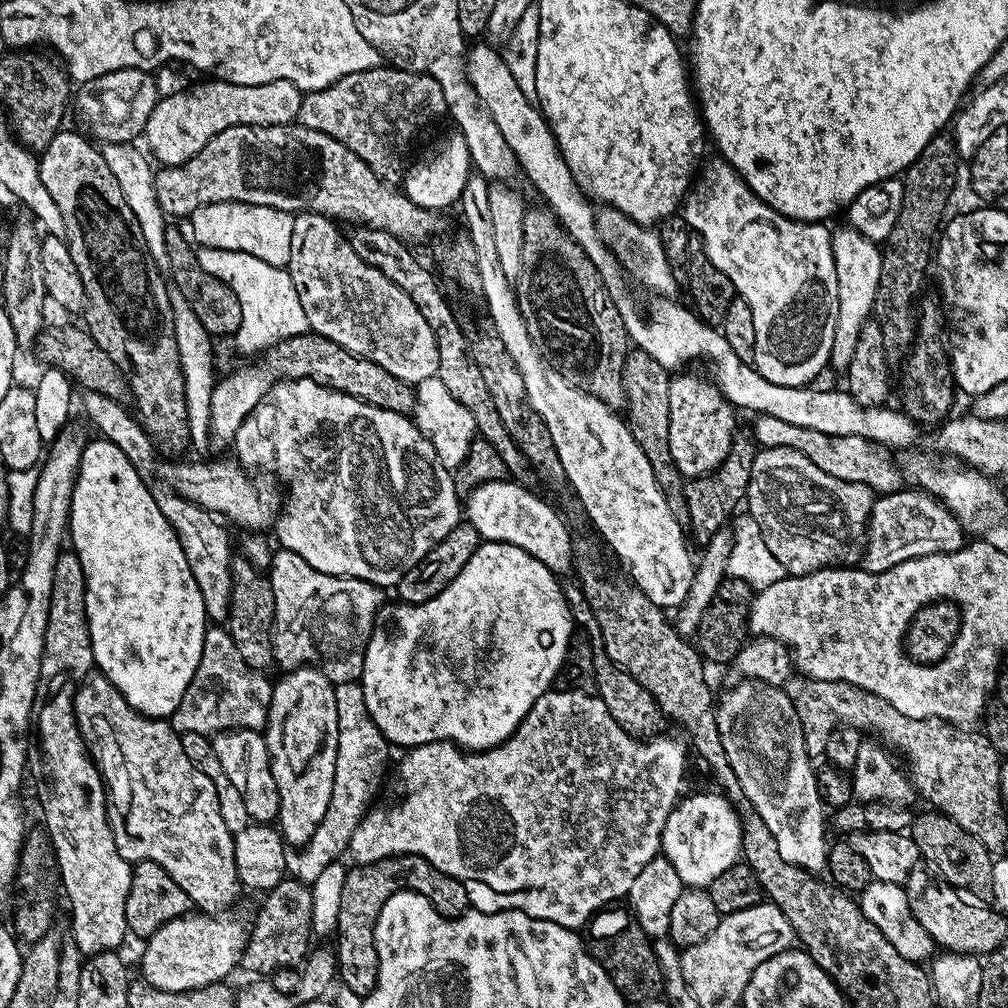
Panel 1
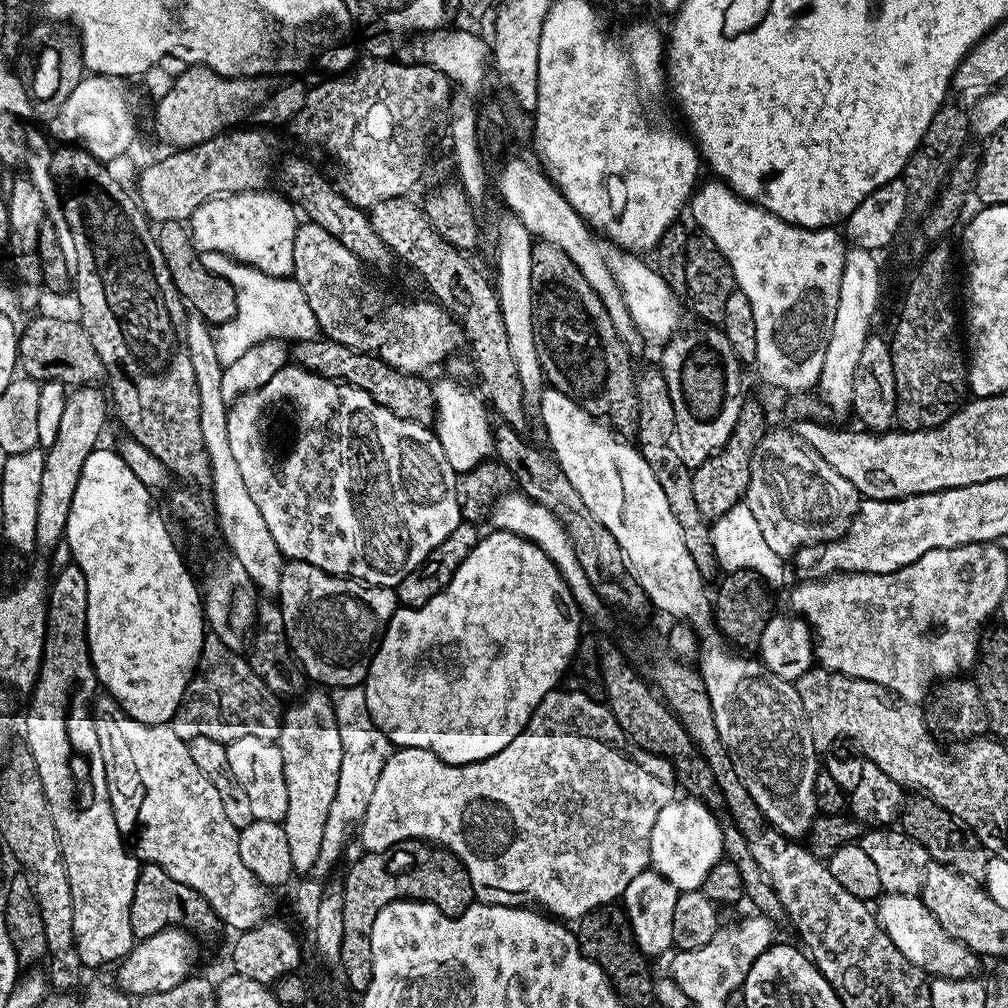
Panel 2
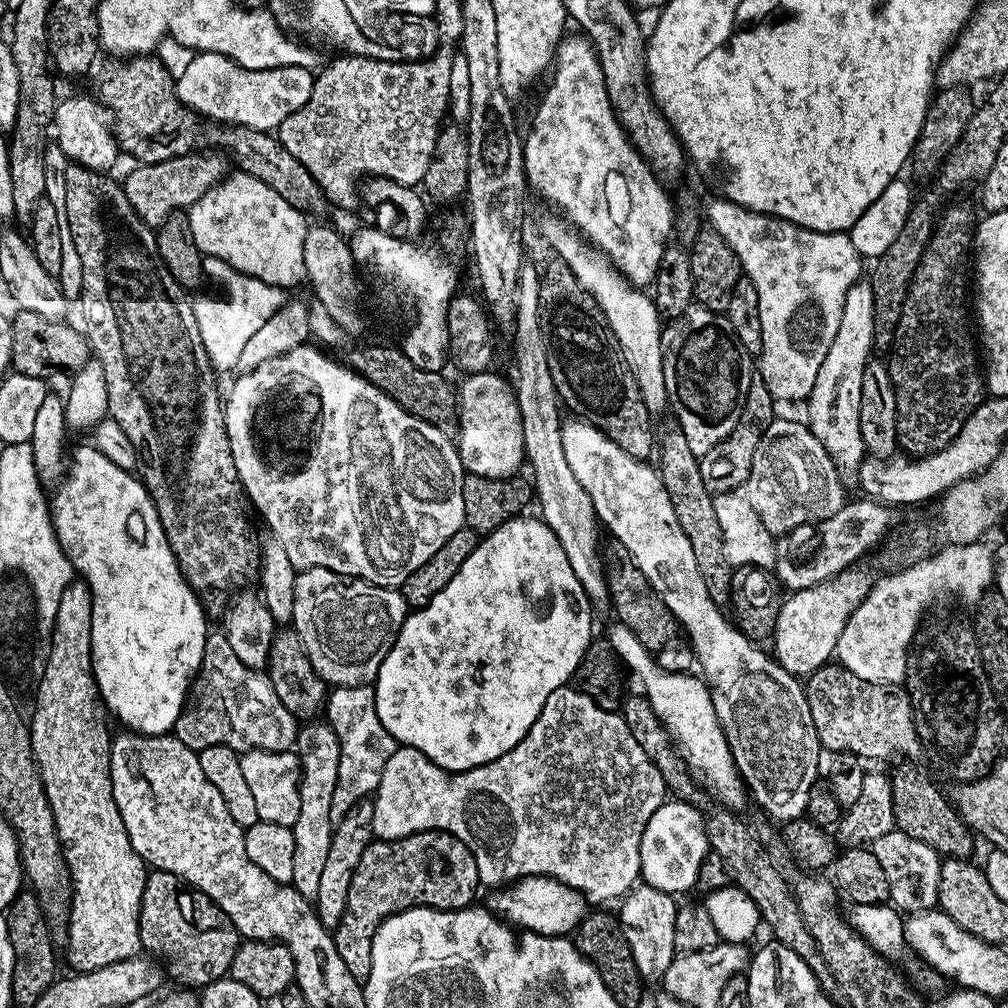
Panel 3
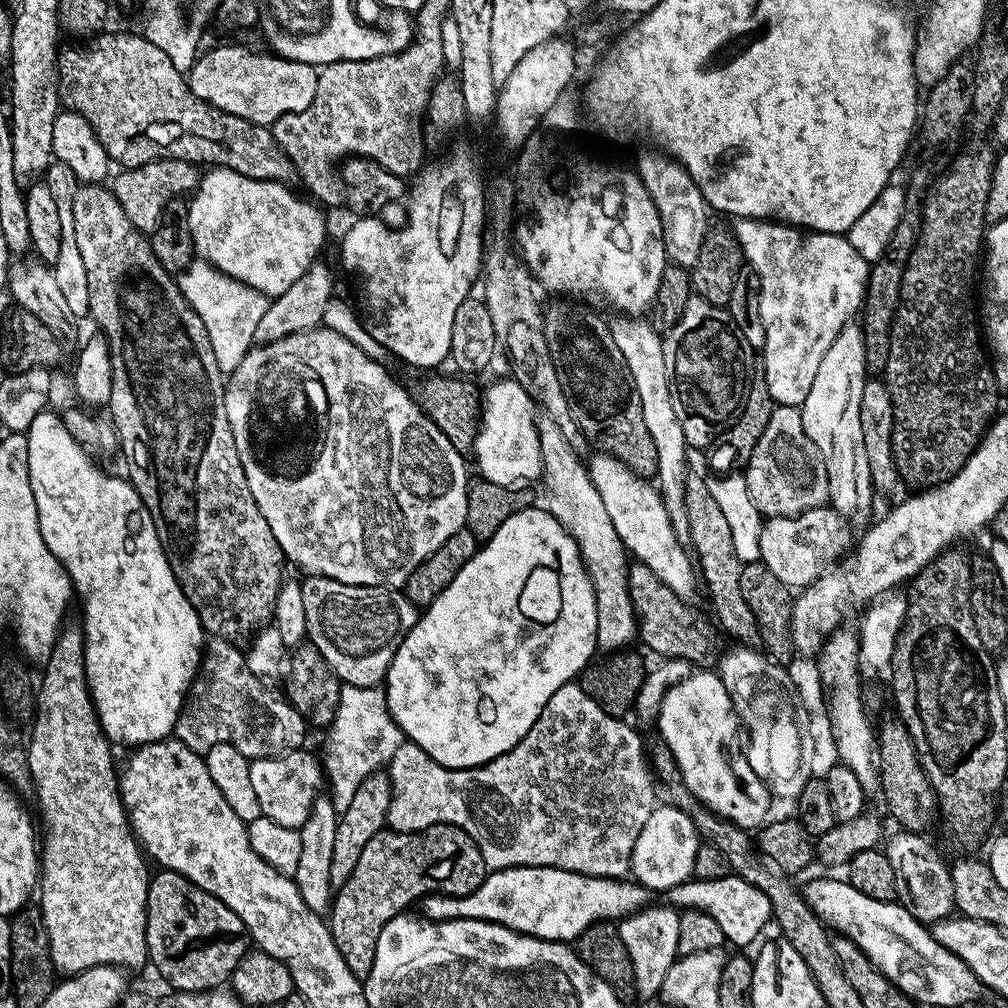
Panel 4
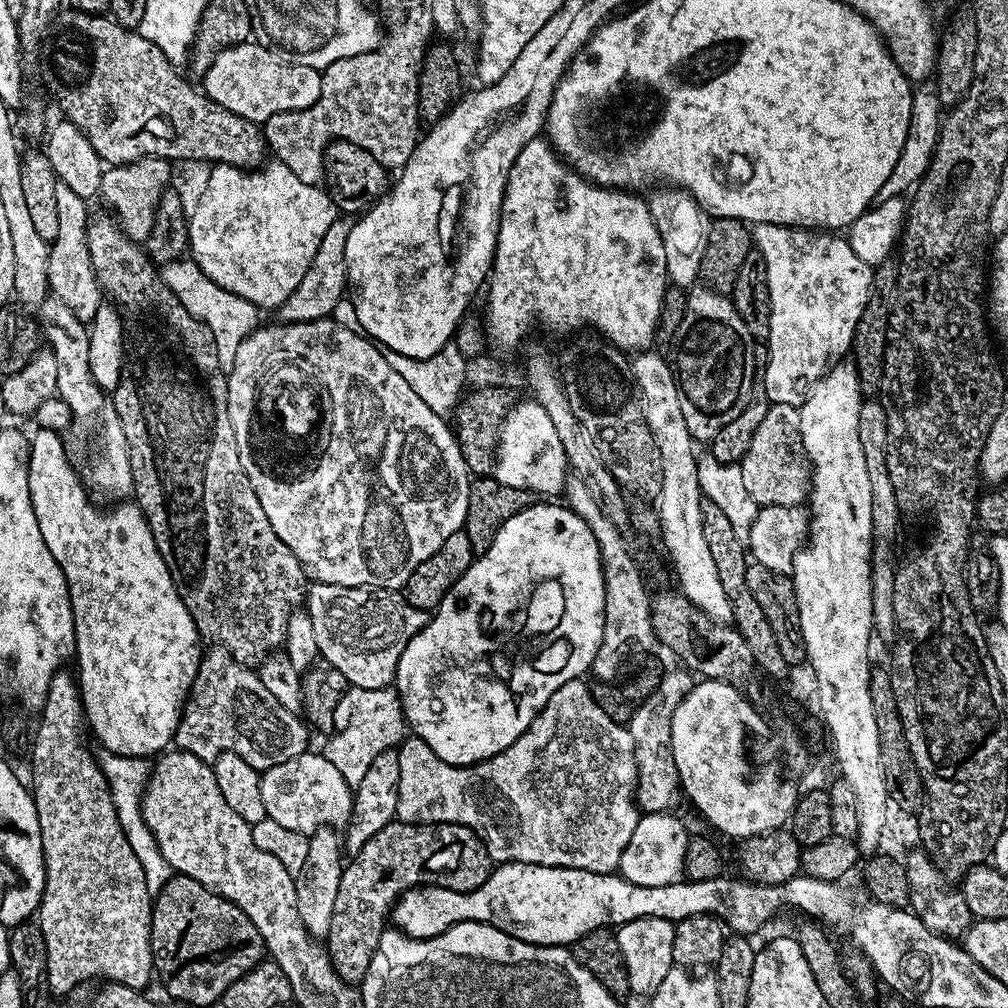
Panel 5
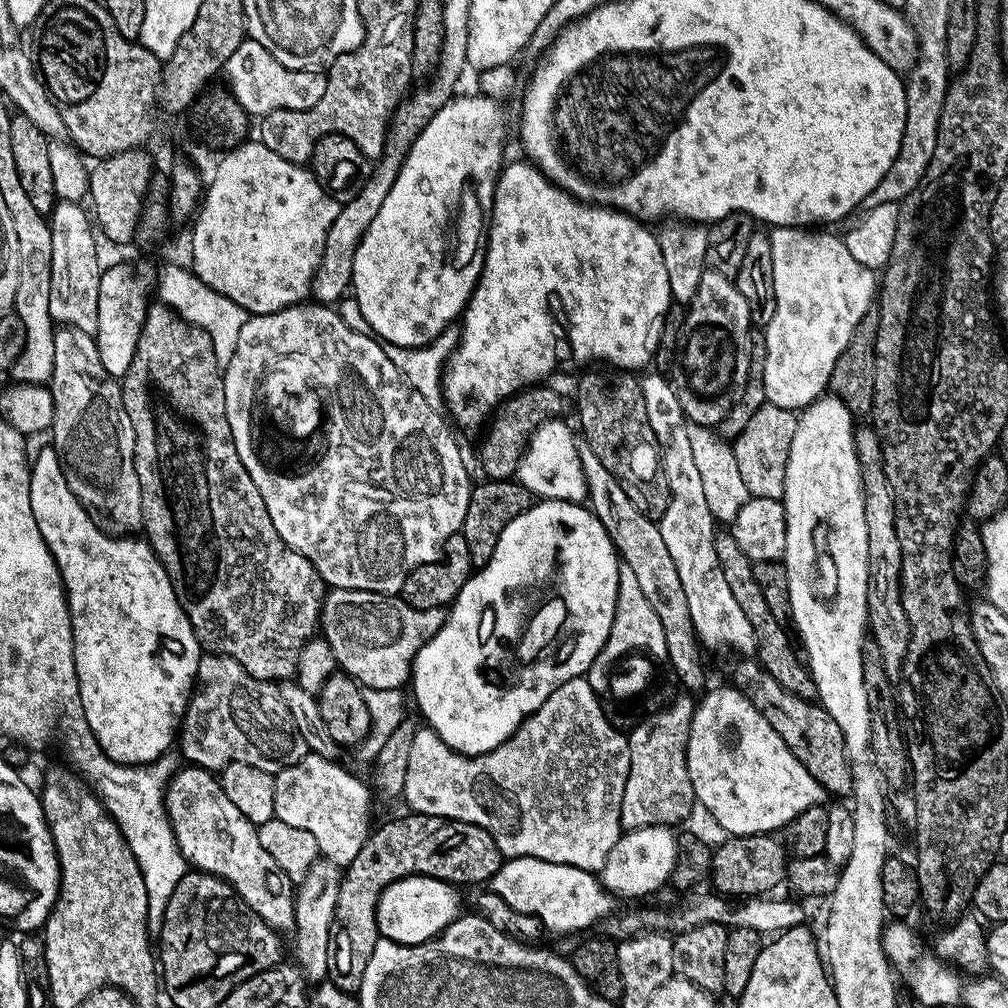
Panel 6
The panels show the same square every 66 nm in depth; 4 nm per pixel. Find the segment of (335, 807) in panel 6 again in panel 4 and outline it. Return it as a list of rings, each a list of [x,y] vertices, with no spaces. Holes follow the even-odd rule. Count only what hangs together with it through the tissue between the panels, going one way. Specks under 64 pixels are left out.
[[[305,750],[288,752],[284,756],[271,756],[265,760],[253,760],[249,766],[250,782],[258,797],[261,816],[278,822],[278,826],[290,826],[299,830],[311,812],[312,804],[321,795],[322,764]]]

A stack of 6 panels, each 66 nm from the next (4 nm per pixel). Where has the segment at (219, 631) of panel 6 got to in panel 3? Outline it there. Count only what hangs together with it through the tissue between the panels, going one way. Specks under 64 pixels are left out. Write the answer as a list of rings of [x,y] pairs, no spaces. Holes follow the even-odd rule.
[[[69,163],[68,169],[65,172],[66,178],[66,218],[68,226],[70,230],[70,234],[73,235],[74,246],[77,247],[78,255],[81,258],[82,262],[82,290],[80,294],[80,299],[78,301],[78,307],[84,311],[84,324],[83,327],[86,329],[86,335],[88,337],[88,342],[90,345],[90,352],[95,359],[100,361],[100,365],[102,366],[102,370],[106,374],[106,390],[108,391],[108,416],[112,418],[114,422],[118,424],[126,432],[126,436],[133,443],[137,450],[137,454],[139,456],[139,463],[142,465],[142,479],[144,481],[145,488],[148,489],[148,493],[150,494],[150,498],[154,502],[154,506],[158,510],[158,518],[162,522],[162,530],[166,534],[166,542],[170,542],[170,550],[174,554],[174,558],[178,562],[178,566],[180,567],[180,572],[184,576],[184,581],[192,587],[192,591],[196,593],[197,596],[200,597],[201,601],[209,602],[208,600],[220,600],[223,601],[225,597],[229,595],[228,588],[235,589],[237,586],[235,584],[240,584],[244,579],[247,578],[248,575],[253,575],[254,569],[258,564],[258,544],[255,544],[252,541],[252,532],[248,529],[248,520],[244,517],[244,512],[240,509],[240,504],[236,501],[236,495],[239,497],[241,495],[242,489],[240,487],[240,481],[236,479],[236,467],[234,466],[234,458],[230,454],[230,442],[228,441],[228,435],[226,434],[226,430],[224,429],[224,412],[222,409],[222,398],[216,394],[216,382],[212,378],[214,377],[214,369],[211,364],[208,363],[208,355],[206,354],[206,350],[202,346],[202,334],[198,330],[198,322],[194,318],[194,310],[192,309],[192,300],[187,296],[185,289],[181,288],[180,283],[177,282],[176,279],[170,274],[170,270],[166,270],[166,266],[162,262],[162,258],[158,254],[158,246],[156,245],[156,233],[153,229],[148,227],[146,222],[142,222],[142,218],[138,218],[138,214],[134,210],[134,206],[130,206],[130,198],[126,198],[126,194],[124,193],[121,181],[111,180],[111,175],[105,174],[103,172],[95,172],[94,170],[90,170],[89,168],[84,168],[80,164]]]

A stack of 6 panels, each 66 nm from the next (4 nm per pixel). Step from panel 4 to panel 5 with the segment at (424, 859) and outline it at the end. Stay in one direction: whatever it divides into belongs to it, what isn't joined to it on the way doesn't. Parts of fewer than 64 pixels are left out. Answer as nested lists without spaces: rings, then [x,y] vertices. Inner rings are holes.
[[[393,822],[382,826],[382,830],[344,864],[326,937],[326,951],[334,970],[345,984],[363,985],[366,970],[370,970],[378,942],[386,931],[393,904],[404,892],[420,885],[462,892],[476,890],[493,869],[494,862],[480,835],[461,824]]]

